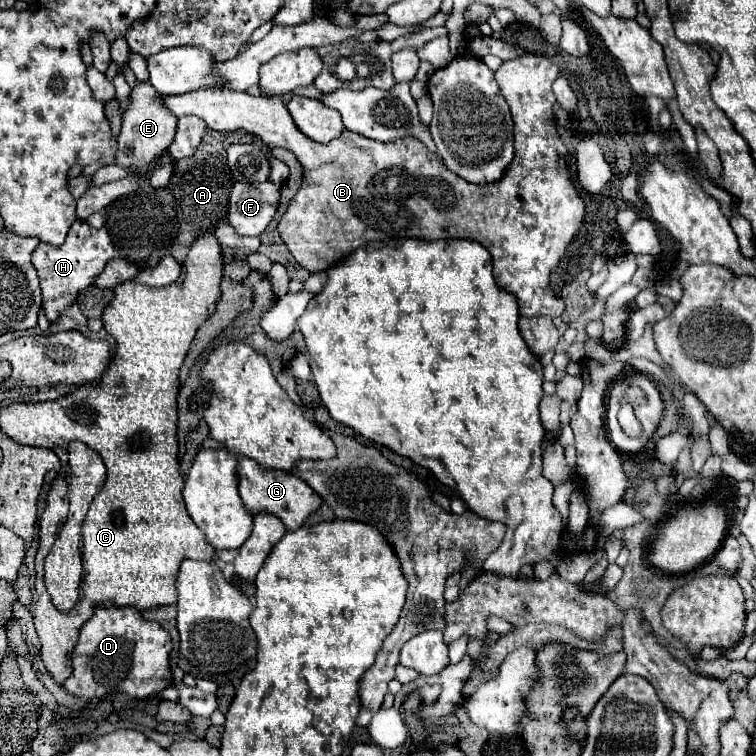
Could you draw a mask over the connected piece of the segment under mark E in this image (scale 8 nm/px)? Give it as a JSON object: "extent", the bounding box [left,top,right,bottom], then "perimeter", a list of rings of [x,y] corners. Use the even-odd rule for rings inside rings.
{"extent":[118,81,176,173],"perimeter":[[[148,81],[136,83],[136,87],[130,91],[128,107],[122,111],[122,129],[118,135],[118,165],[134,167],[136,173],[142,173],[156,157],[160,157],[170,147],[176,133],[176,119],[174,115],[170,115],[162,99],[164,95],[158,95],[158,91],[154,91]]]}

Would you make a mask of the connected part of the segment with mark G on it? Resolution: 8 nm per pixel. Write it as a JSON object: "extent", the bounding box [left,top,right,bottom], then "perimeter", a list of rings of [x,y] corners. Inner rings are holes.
{"extent":[238,457,322,531],"perimeter":[[[238,457],[238,491],[244,505],[252,513],[272,513],[282,519],[288,531],[296,531],[298,527],[302,527],[306,517],[322,505],[322,499],[310,489],[306,481],[296,475],[290,475],[288,471],[264,471],[250,457]]]}

